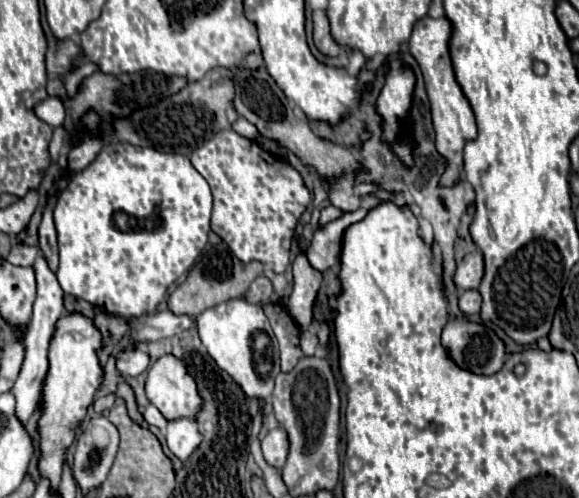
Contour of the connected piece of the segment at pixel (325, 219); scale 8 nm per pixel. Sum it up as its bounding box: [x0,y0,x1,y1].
[318,205,342,227]

